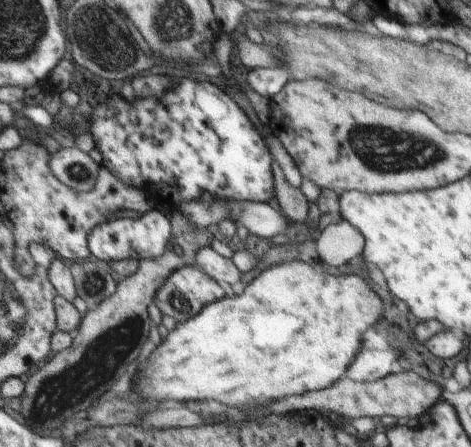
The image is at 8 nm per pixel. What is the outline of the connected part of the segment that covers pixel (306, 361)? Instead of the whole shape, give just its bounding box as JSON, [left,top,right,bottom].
[133,259,383,409]

